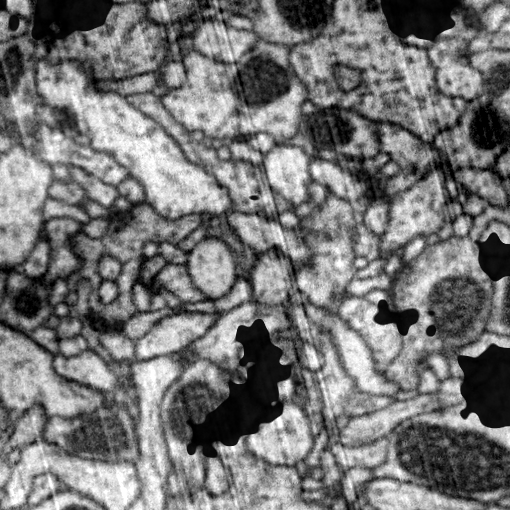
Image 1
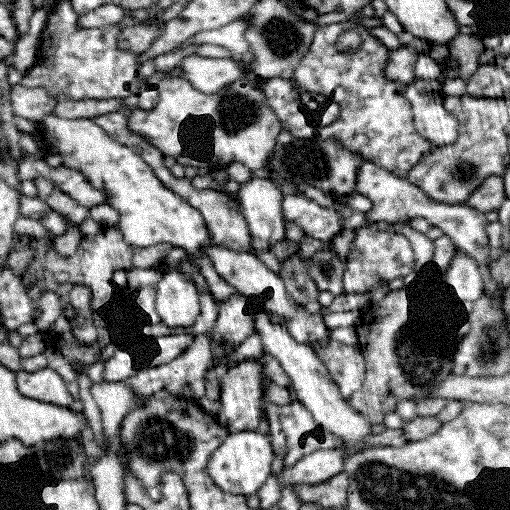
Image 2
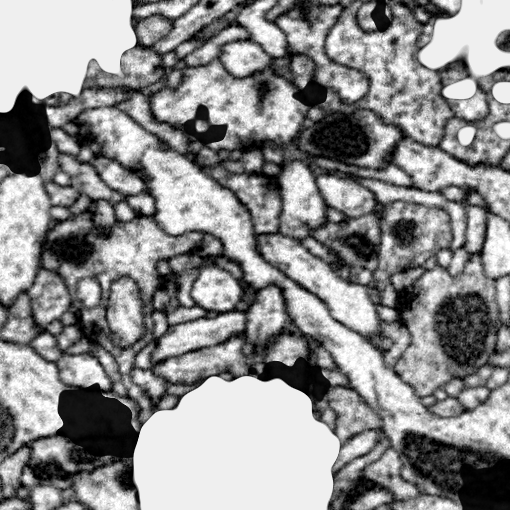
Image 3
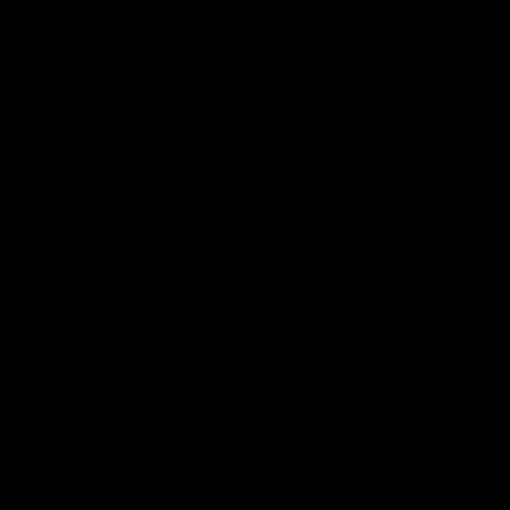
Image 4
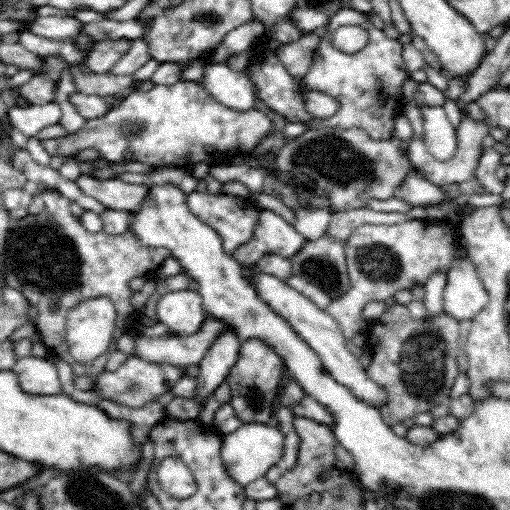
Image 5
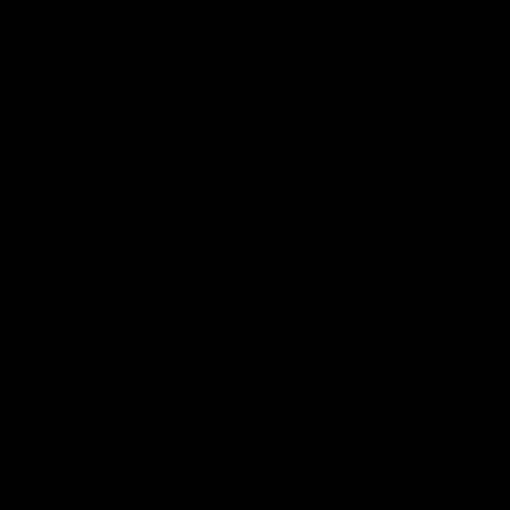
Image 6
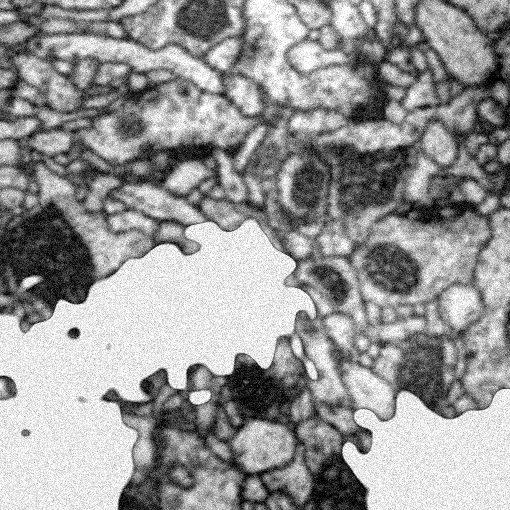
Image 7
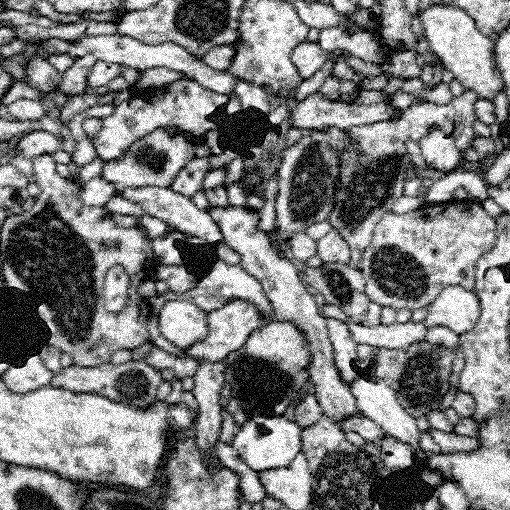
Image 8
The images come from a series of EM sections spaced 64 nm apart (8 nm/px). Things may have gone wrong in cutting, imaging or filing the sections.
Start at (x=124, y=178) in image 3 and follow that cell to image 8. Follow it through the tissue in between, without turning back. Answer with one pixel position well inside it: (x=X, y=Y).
(x=180, y=212)

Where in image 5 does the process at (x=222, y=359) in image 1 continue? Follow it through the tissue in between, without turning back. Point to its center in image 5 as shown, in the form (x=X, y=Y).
(x=137, y=383)

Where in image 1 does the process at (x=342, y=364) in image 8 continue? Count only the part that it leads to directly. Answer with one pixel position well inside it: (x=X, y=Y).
(x=422, y=211)

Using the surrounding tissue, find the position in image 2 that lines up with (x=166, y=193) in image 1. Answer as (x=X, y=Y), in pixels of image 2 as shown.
(x=136, y=218)

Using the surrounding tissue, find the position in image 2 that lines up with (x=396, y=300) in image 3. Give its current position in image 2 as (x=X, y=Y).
(x=357, y=325)

